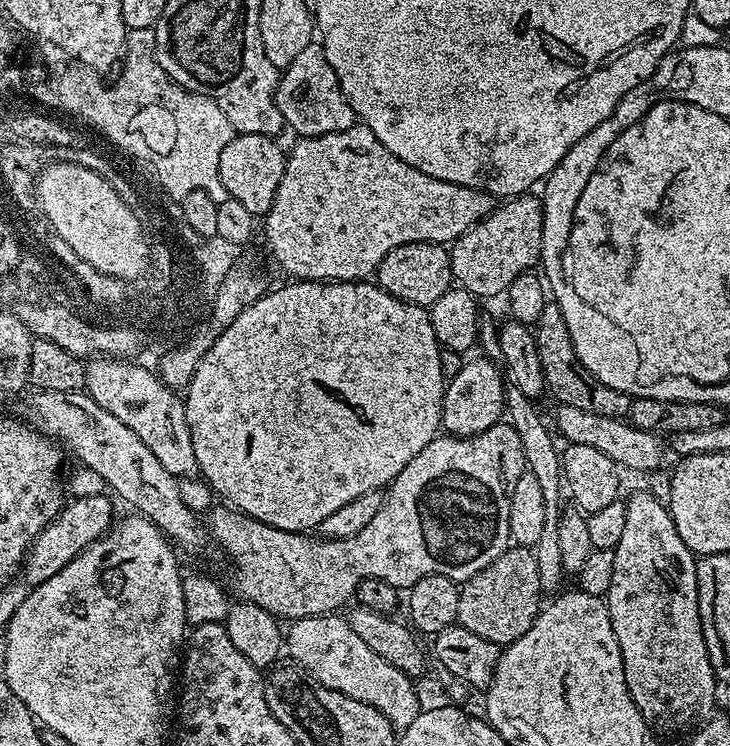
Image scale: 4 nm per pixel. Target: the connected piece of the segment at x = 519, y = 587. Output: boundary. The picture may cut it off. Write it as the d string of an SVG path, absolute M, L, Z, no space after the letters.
M519 546L509 547L490 566L478 570L470 579L460 584L460 597L458 598L458 614L456 615L459 627L478 634L478 638L486 638L486 642L494 642L501 646L513 644L536 620L542 607L542 589L538 578L536 557L529 549Z

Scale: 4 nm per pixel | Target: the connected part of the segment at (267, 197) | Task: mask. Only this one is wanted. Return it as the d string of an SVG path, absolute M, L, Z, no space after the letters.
M241 132L226 142L222 158L218 158L218 174L229 197L242 202L242 206L246 206L246 210L250 210L250 214L257 218L267 216L270 206L274 206L274 194L278 194L278 182L282 182L286 152L276 143L270 136Z

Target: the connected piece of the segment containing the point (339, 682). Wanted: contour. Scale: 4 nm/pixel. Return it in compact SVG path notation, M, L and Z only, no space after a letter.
M343 615L307 616L291 621L286 628L286 652L292 655L289 656L291 663L306 669L322 686L346 694L346 698L366 702L366 706L374 706L374 710L382 710L397 730L410 726L422 711L420 696L412 685L415 684L413 677L374 654L374 650L354 634Z

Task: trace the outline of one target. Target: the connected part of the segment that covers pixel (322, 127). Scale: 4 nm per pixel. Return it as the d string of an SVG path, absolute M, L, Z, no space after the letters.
M316 42L302 50L291 66L283 69L276 88L276 109L282 114L285 125L293 128L300 138L341 132L358 120L338 82L338 74L334 74L334 66L330 66L325 56L323 45Z

